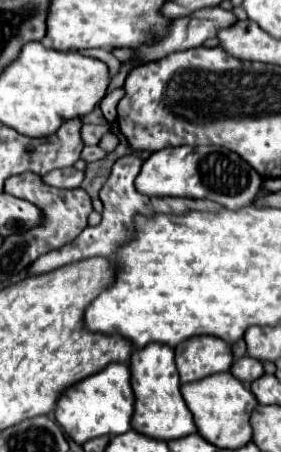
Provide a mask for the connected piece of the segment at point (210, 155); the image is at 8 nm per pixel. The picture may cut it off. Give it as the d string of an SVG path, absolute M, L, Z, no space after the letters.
M171 147L171 149L161 149L151 153L149 159L143 161L141 165L141 173L135 179L135 187L137 191L141 191L143 195L149 197L189 197L189 199L211 199L217 201L221 205L225 205L227 209L241 209L245 205L251 205L259 193L261 187L261 177L257 175L257 171L253 171L253 167L249 167L249 163L245 163L237 153L229 151L229 149L221 149L221 147Z

